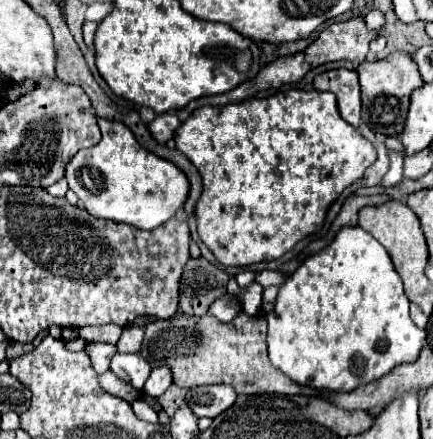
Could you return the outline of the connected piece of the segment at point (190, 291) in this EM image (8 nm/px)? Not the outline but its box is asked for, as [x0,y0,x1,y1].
[179,257,225,315]

